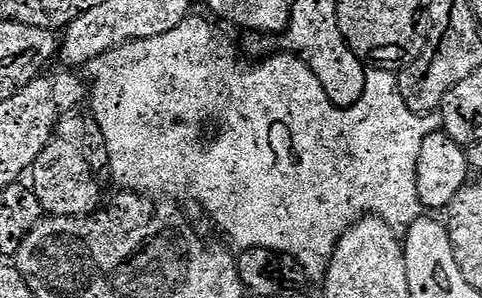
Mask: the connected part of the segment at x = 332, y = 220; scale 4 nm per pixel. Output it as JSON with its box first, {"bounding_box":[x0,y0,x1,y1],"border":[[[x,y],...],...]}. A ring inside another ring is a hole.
{"bounding_box":[85,17,437,280],"border":[[[188,17],[175,29],[170,29],[169,33],[121,44],[120,47],[105,52],[103,56],[97,57],[85,67],[88,75],[86,78],[89,80],[89,111],[105,133],[111,161],[109,175],[120,183],[123,191],[133,191],[148,197],[183,195],[182,197],[195,200],[204,208],[209,219],[212,219],[221,230],[227,231],[228,237],[232,239],[230,242],[236,248],[256,247],[280,251],[282,255],[292,255],[312,280],[322,280],[326,276],[327,267],[331,264],[331,258],[341,237],[359,220],[366,219],[368,215],[378,215],[391,227],[406,229],[424,214],[425,208],[418,195],[418,158],[421,157],[422,142],[430,134],[435,133],[437,127],[436,124],[430,123],[432,121],[430,118],[409,109],[403,96],[400,76],[396,72],[386,71],[380,67],[370,68],[367,72],[367,91],[359,103],[349,108],[341,108],[329,99],[321,81],[307,65],[292,54],[276,53],[277,55],[272,59],[267,57],[256,62],[259,63],[256,67],[243,67],[242,61],[239,60],[239,51],[231,44],[230,37],[225,32],[218,31],[210,23],[212,20],[207,19]],[[211,99],[231,99],[231,112],[226,115],[219,136],[211,144],[207,144],[207,122],[211,119]]]}

